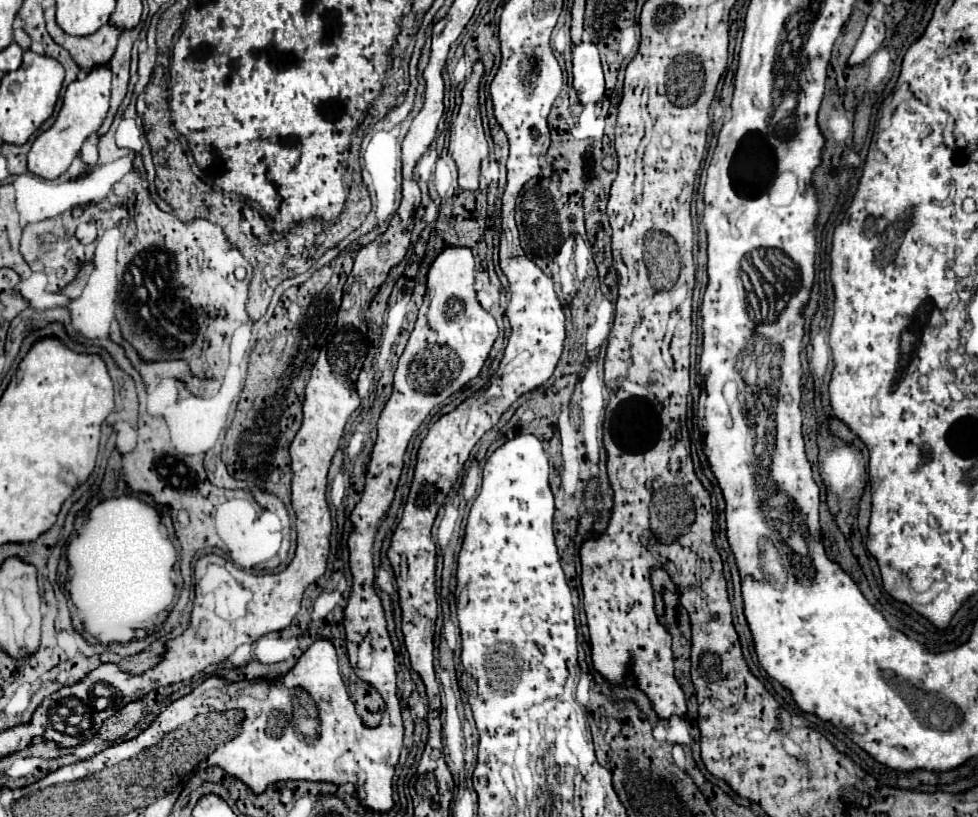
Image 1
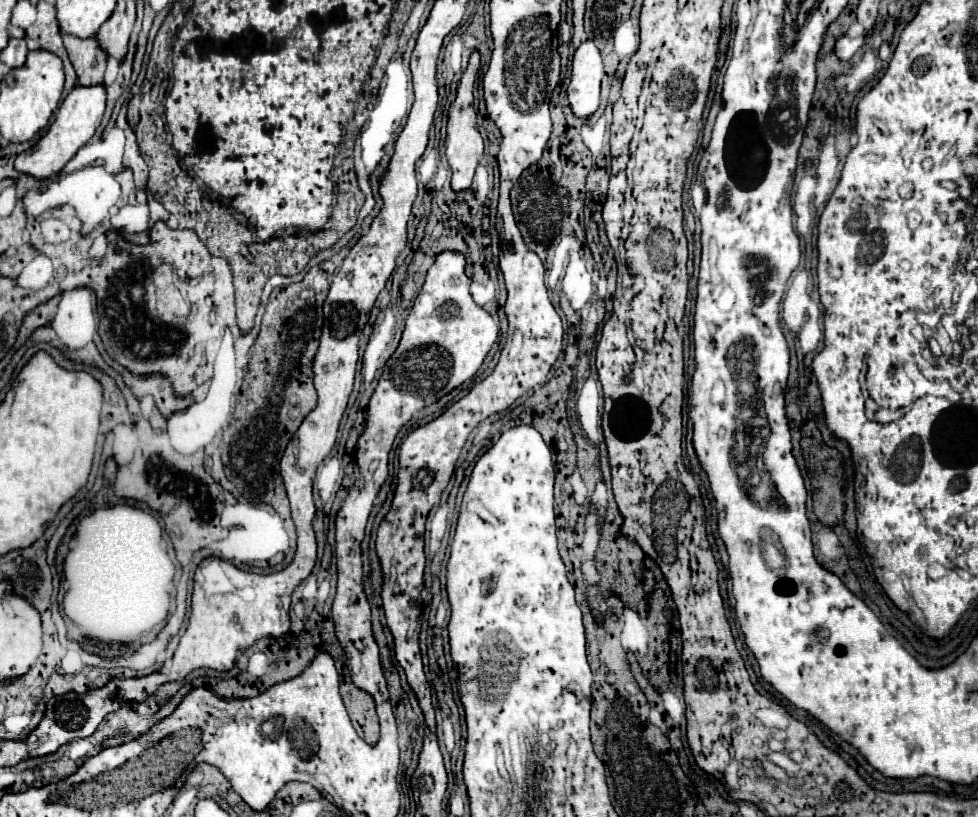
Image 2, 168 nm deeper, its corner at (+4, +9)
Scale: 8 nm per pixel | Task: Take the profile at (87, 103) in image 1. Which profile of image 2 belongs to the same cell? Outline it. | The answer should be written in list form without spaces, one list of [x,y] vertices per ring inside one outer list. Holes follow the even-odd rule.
[[[75,84],[73,90],[65,96],[63,104],[59,106],[57,114],[55,114],[55,122],[49,126],[49,130],[37,140],[35,146],[31,146],[27,152],[21,152],[15,160],[15,168],[19,172],[27,172],[35,178],[49,178],[57,172],[63,170],[63,166],[69,162],[69,158],[81,148],[85,146],[91,136],[95,134],[97,126],[101,124],[103,118],[103,110],[105,110],[105,86],[95,84],[95,86],[81,86]]]

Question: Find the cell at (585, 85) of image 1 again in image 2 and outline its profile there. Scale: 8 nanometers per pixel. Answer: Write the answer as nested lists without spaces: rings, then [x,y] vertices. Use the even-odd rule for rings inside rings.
[[[593,40],[583,42],[571,64],[571,84],[567,88],[573,114],[579,118],[591,116],[599,106],[599,88],[603,80],[603,60]]]

